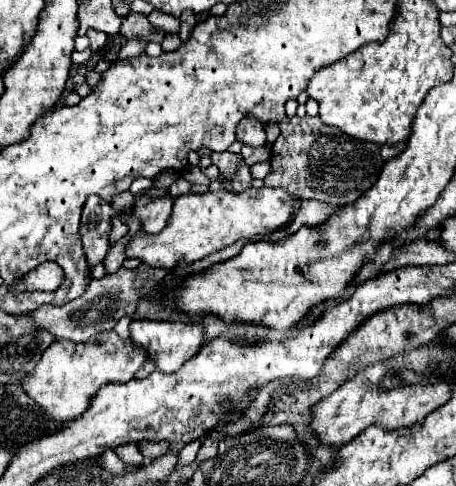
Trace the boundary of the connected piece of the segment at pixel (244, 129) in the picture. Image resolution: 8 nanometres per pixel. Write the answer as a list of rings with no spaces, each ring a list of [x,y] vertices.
[[[242,118],[242,122],[238,124],[238,130],[236,130],[236,138],[242,144],[250,144],[250,146],[266,144],[264,122],[258,122],[256,118]]]

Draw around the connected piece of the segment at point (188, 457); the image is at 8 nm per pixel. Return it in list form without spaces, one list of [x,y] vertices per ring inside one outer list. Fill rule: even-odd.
[[[193,440],[186,444],[179,453],[179,464],[191,464],[195,460],[201,445],[202,442],[200,440]]]

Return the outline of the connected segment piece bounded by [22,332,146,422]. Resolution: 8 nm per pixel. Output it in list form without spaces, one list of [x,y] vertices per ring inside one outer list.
[[[114,332],[98,334],[88,342],[54,340],[42,354],[36,368],[22,378],[24,392],[56,422],[68,422],[78,418],[88,408],[88,398],[94,396],[106,384],[122,384],[134,378],[134,372],[142,366],[146,354],[138,350],[130,340],[122,340]]]

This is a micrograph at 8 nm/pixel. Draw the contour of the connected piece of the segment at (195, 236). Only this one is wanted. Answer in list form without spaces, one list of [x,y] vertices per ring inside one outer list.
[[[246,188],[238,194],[234,192],[206,192],[206,194],[186,194],[174,200],[174,210],[168,226],[160,234],[136,232],[126,244],[124,254],[128,258],[140,258],[144,264],[154,268],[174,268],[180,264],[196,262],[236,240],[254,240],[282,228],[292,214],[298,210],[298,200],[282,188]]]

